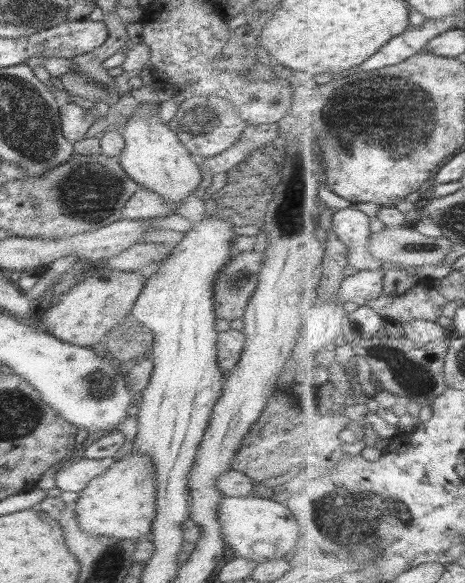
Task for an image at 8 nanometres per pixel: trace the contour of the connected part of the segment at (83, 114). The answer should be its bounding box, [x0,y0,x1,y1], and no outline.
[60,102,96,144]

